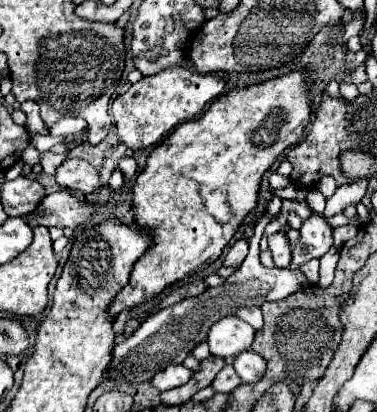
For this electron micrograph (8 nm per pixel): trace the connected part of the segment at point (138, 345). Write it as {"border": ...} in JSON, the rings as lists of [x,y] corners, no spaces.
{"border":[[[271,197],[267,205],[267,217],[263,217],[254,227],[254,234],[249,241],[249,255],[243,265],[221,285],[205,289],[197,297],[183,299],[171,307],[165,307],[153,315],[149,315],[141,327],[127,337],[125,341],[113,347],[113,359],[105,379],[109,381],[129,381],[129,383],[143,383],[151,379],[157,371],[163,371],[167,365],[179,365],[185,357],[193,351],[195,345],[207,339],[207,333],[213,323],[221,317],[235,315],[235,309],[241,307],[261,307],[265,301],[281,301],[307,285],[305,275],[299,269],[267,269],[259,261],[259,243],[263,236],[265,225],[269,219],[277,217],[281,211],[281,199]]]}

